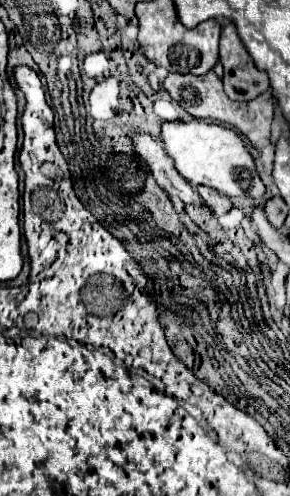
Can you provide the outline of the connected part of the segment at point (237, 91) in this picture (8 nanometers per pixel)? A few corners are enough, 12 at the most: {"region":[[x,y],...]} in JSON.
{"region":[[225,20],[219,48],[225,94],[253,100],[269,90],[269,76]]}

